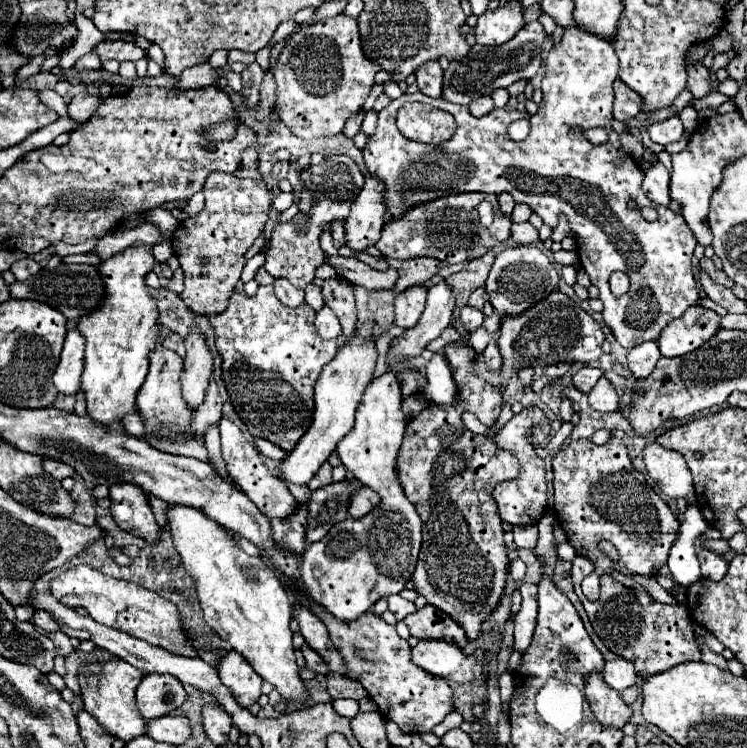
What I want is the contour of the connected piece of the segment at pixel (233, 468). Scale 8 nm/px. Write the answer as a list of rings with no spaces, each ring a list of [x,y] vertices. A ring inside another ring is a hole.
[[[221,420],[219,422],[219,430],[221,430],[221,452],[223,452],[223,460],[227,464],[227,470],[231,474],[231,478],[239,484],[239,488],[255,502],[255,506],[267,514],[269,520],[273,518],[289,518],[297,512],[299,502],[291,496],[291,492],[267,470],[267,466],[261,462],[257,450],[243,438],[243,434],[239,434],[239,428],[233,422]]]

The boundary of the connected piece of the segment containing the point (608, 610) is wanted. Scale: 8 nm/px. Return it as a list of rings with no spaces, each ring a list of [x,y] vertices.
[[[611,576],[601,578],[599,600],[581,602],[595,634],[603,640],[603,644],[611,652],[633,662],[635,670],[643,678],[661,674],[683,662],[701,660],[701,648],[697,646],[689,614],[683,606],[663,606],[643,590],[631,590],[621,582],[613,582]]]

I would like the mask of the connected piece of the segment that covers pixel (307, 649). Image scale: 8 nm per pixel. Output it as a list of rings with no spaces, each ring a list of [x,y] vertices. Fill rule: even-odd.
[[[303,644],[303,646],[301,646],[301,652],[303,652],[303,656],[305,656],[305,660],[307,660],[307,666],[309,666],[311,670],[315,670],[315,672],[319,672],[319,674],[327,674],[329,664],[327,664],[311,646]]]

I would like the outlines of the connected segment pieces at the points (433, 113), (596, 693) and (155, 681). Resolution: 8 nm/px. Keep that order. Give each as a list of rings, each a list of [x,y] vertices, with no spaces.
[[[421,102],[403,104],[397,112],[397,126],[405,134],[409,130],[409,138],[427,144],[443,144],[455,134],[455,118],[449,112]]]
[[[591,672],[585,682],[585,696],[591,704],[591,710],[603,726],[619,726],[623,728],[625,722],[631,718],[631,708],[623,702],[621,694],[611,690],[605,680],[603,672]]]
[[[145,674],[137,688],[137,706],[143,718],[153,720],[161,718],[177,708],[181,708],[187,700],[187,692],[183,684],[167,674]]]

